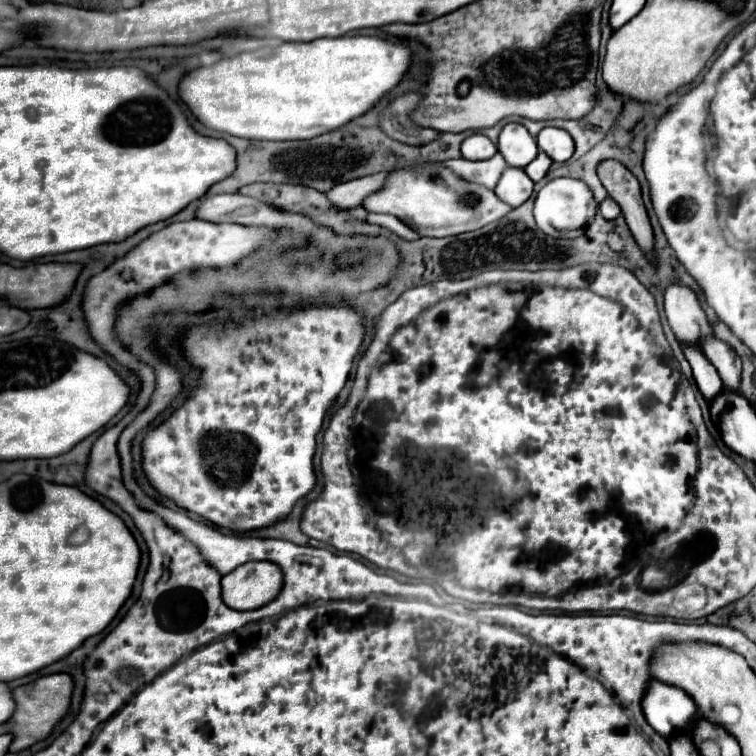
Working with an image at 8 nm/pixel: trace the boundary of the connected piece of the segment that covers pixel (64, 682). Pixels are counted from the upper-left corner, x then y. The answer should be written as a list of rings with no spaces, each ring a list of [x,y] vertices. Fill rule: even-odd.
[[[67,673],[45,675],[45,677],[39,677],[37,681],[33,681],[29,685],[17,687],[13,691],[17,709],[15,709],[13,717],[11,717],[11,721],[7,723],[9,733],[15,735],[9,751],[17,753],[17,751],[23,751],[23,749],[31,747],[37,741],[47,739],[53,733],[55,725],[69,713],[69,709],[71,709],[71,695],[73,695],[73,679]]]

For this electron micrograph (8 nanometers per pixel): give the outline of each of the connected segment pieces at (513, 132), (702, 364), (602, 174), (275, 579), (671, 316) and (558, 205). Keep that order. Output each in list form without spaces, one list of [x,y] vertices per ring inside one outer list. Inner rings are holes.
[[[507,123],[499,135],[497,143],[501,155],[505,155],[507,165],[527,167],[537,155],[537,143],[529,131],[519,123]]]
[[[681,345],[681,347],[683,347],[683,353],[685,353],[687,361],[691,363],[693,377],[695,377],[695,381],[697,381],[699,391],[701,391],[703,397],[711,403],[711,401],[723,391],[721,377],[717,375],[715,367],[705,359],[705,355],[703,355],[699,349],[687,347],[687,345]]]
[[[603,161],[597,173],[607,193],[619,203],[641,251],[653,251],[653,229],[641,199],[639,181],[617,161]]]
[[[249,561],[221,579],[223,601],[231,609],[257,609],[271,603],[283,587],[283,571],[271,561]]]
[[[673,283],[665,291],[665,315],[669,321],[671,331],[675,337],[681,339],[693,339],[697,347],[701,347],[703,337],[713,337],[713,329],[707,323],[707,317],[695,297],[695,293],[681,285]]]
[[[561,177],[561,179],[549,181],[539,191],[535,199],[533,215],[535,215],[537,227],[545,231],[545,235],[553,239],[575,239],[577,235],[581,235],[581,231],[585,231],[585,227],[589,227],[589,223],[593,221],[593,215],[597,215],[597,201],[593,199],[593,193],[589,191],[587,183],[581,183],[579,179]]]

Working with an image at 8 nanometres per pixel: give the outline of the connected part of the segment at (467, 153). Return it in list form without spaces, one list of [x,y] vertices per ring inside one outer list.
[[[469,135],[463,143],[461,143],[461,155],[463,159],[469,161],[485,161],[491,159],[497,153],[497,147],[485,137],[485,135]]]

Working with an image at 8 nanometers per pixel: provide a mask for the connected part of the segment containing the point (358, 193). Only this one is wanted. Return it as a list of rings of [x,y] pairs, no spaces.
[[[383,171],[377,175],[367,175],[361,179],[353,179],[349,183],[341,183],[341,185],[333,187],[331,191],[327,191],[327,197],[333,205],[343,207],[343,209],[361,207],[363,199],[367,199],[369,193],[377,193],[381,189],[381,185],[385,185],[387,177],[389,177],[389,173]]]

